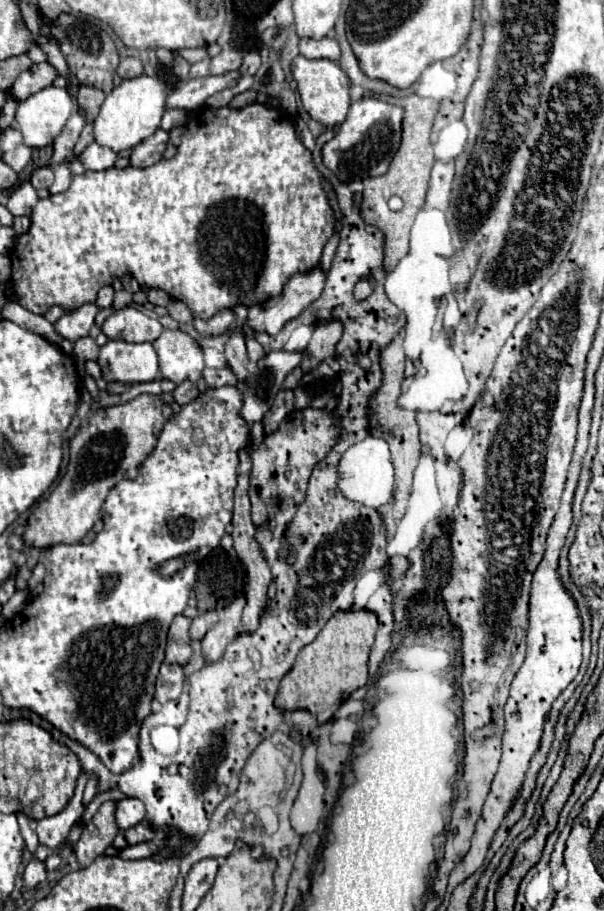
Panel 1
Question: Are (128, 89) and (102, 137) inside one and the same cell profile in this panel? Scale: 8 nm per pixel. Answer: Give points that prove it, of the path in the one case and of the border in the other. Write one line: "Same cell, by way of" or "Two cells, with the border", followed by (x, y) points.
Same cell, by way of (120, 115)

